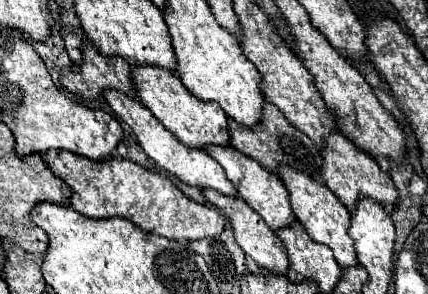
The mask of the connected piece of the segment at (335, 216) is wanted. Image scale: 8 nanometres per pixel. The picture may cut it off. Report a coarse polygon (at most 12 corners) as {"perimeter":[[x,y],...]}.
{"perimeter":[[282,168],[294,216],[340,268],[358,266],[350,212],[324,184]]}

